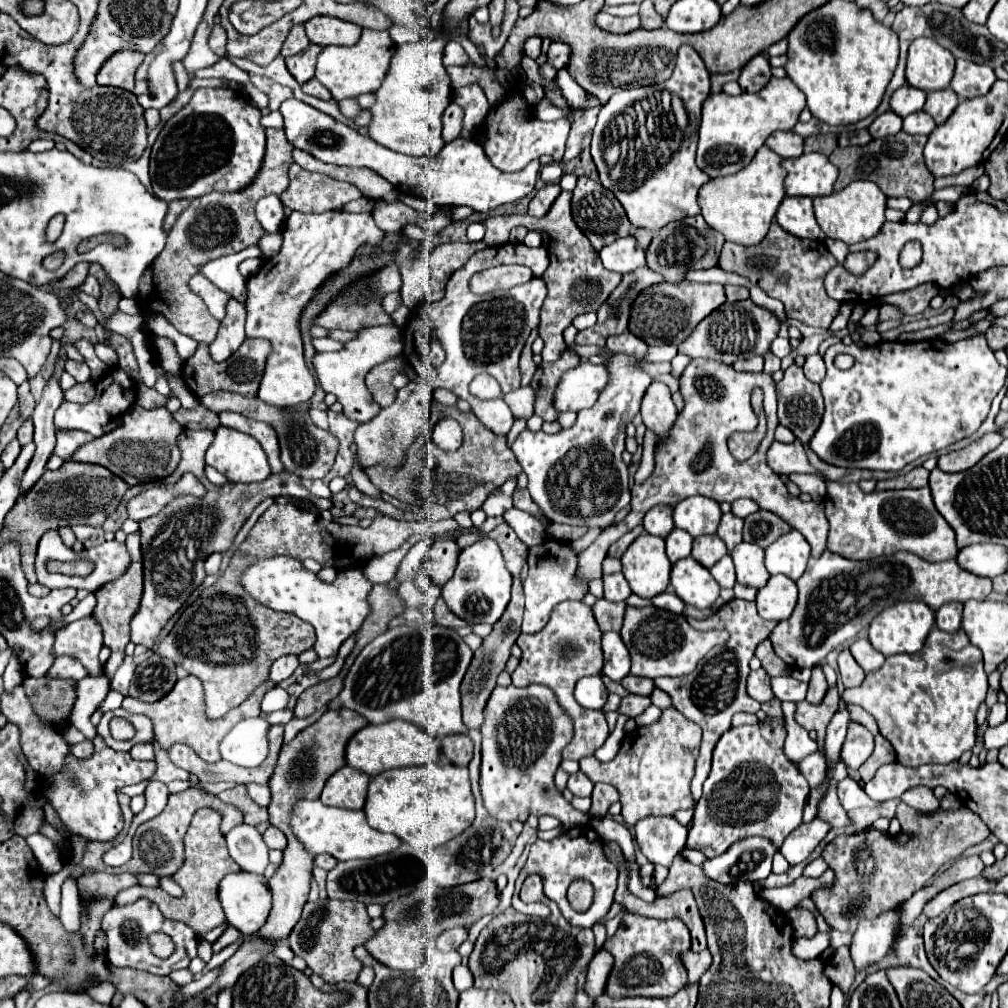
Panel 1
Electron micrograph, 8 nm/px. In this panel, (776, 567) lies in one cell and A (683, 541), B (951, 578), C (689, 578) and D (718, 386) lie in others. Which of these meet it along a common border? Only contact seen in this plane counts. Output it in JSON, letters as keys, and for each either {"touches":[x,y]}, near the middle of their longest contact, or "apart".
{"A":"apart","B":{"touches":[805,568]},"C":"apart","D":{"touches":[805,539]}}

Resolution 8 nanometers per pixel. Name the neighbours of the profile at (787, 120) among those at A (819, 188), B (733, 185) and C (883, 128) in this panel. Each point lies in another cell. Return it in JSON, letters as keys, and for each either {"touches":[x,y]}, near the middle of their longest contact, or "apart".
{"A":"apart","B":{"touches":[741,169]},"C":"apart"}

